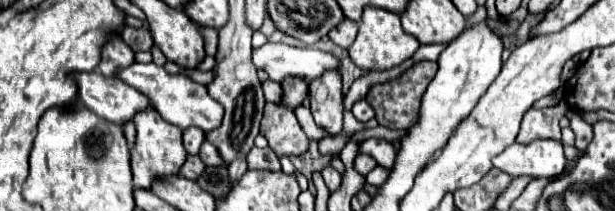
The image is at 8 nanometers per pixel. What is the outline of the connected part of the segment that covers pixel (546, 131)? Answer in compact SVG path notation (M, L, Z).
M560 103L556 107L550 109L528 109L524 113L522 119L522 129L518 135L518 143L530 143L534 139L554 139L554 141L562 141L562 133L560 133L560 117L564 117L564 113L568 111L566 103Z

